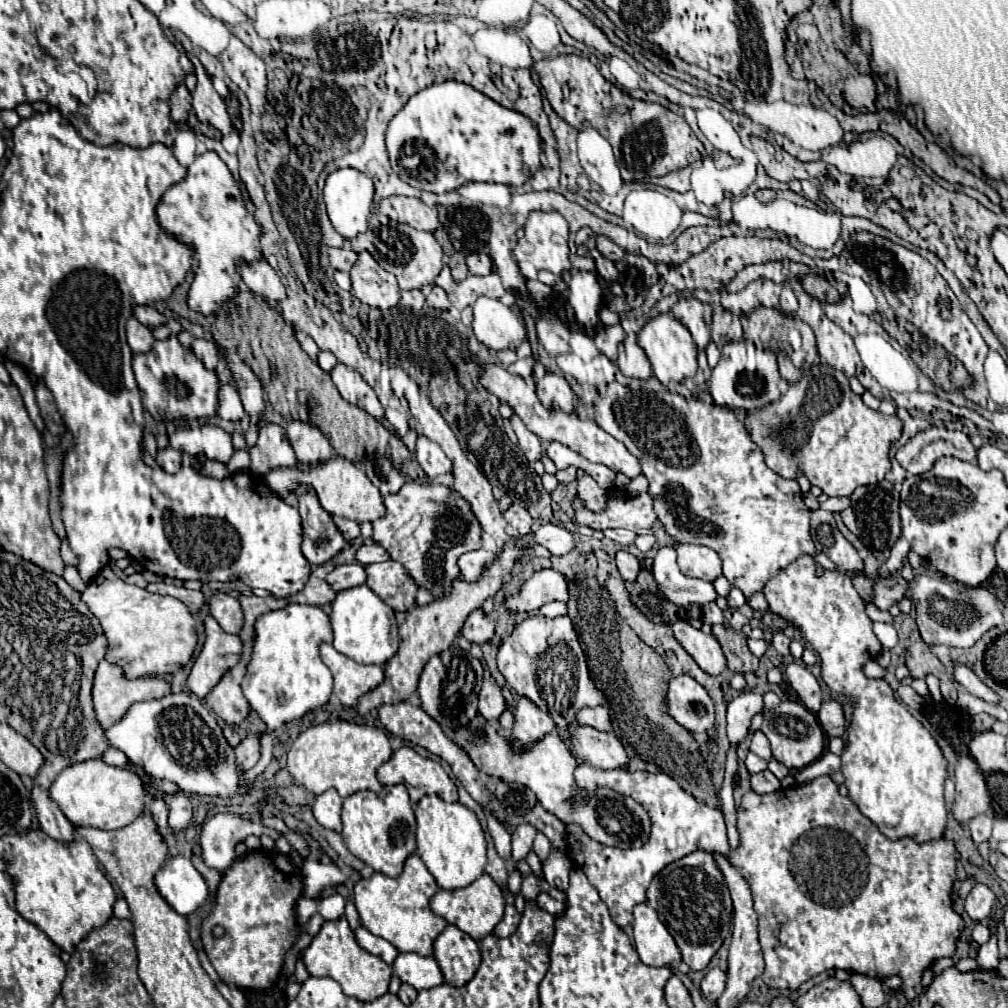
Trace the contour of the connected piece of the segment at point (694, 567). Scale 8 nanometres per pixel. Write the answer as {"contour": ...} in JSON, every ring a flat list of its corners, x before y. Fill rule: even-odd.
{"contour":[[678,544,676,552,678,552,680,570,690,578,702,578,712,582,722,574,722,560,712,548]]}

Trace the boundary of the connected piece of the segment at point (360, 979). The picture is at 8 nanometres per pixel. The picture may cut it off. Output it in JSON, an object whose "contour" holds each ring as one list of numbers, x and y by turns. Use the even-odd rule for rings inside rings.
{"contour":[[340,918,338,922,324,922,324,926,320,928,320,932,314,936,312,944,304,952,304,966,310,976,336,980,346,996,352,996,360,1002,372,1002,384,996,388,992,388,984,392,978,392,970,386,962,374,958,372,954,366,954,358,946,346,918]]}

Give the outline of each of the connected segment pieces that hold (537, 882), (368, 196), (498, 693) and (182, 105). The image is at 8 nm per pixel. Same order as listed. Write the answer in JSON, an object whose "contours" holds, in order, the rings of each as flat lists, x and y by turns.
{"contours":[[[530,872,526,878,524,878,524,884,522,884,522,896,526,898,526,900,530,900,530,898,536,898,540,892,546,892,546,894,550,894,552,898,558,898,558,900,566,900,566,894,564,892,560,892,560,890,556,890,556,888,550,888,548,886,548,882,542,878,542,876,536,876,534,872]],[[340,168,328,174,326,186,324,186,324,202,328,208,328,216,336,232,348,240,356,238,360,232,366,232,368,228,368,218,370,218,370,208,372,208,372,198,374,198,374,184,366,174,354,168]],[[486,678,478,694,478,708,486,720,498,720,506,710,506,698,502,696,502,686,494,678]],[[180,84,170,96,170,116,174,122,184,122,190,110,190,92,184,84]]]}

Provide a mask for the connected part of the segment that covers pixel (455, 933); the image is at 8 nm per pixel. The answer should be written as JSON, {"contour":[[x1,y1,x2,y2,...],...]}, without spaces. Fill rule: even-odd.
{"contour":[[446,926,434,940,434,958,442,970,444,982,462,988,474,978,480,966,480,948,478,942,462,934,456,926]]}

